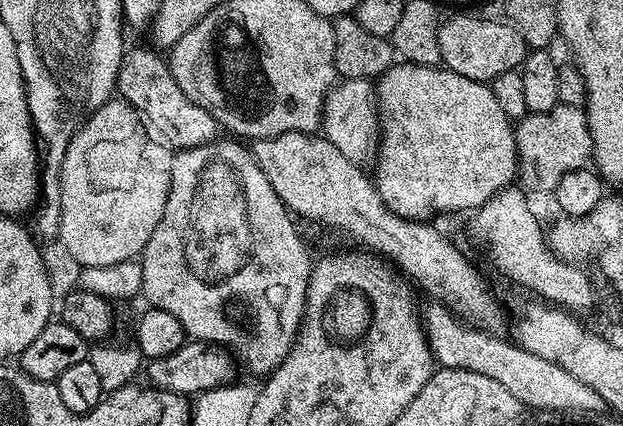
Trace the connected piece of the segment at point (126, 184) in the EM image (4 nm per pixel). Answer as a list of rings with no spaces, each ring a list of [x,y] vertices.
[[[122,99],[107,101],[75,133],[66,148],[59,173],[61,224],[57,239],[79,266],[108,266],[134,260],[143,251],[164,214],[173,157],[172,150],[150,133],[139,113]]]

